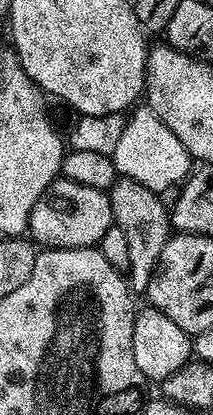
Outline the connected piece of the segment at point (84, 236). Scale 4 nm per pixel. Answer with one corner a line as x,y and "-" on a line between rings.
59,176
46,189
44,196
36,200
36,208
32,208
28,234
42,248
63,250
77,246
97,247
104,232
108,232
108,228
112,225
114,225
114,213
107,191
84,188
84,184
76,184

